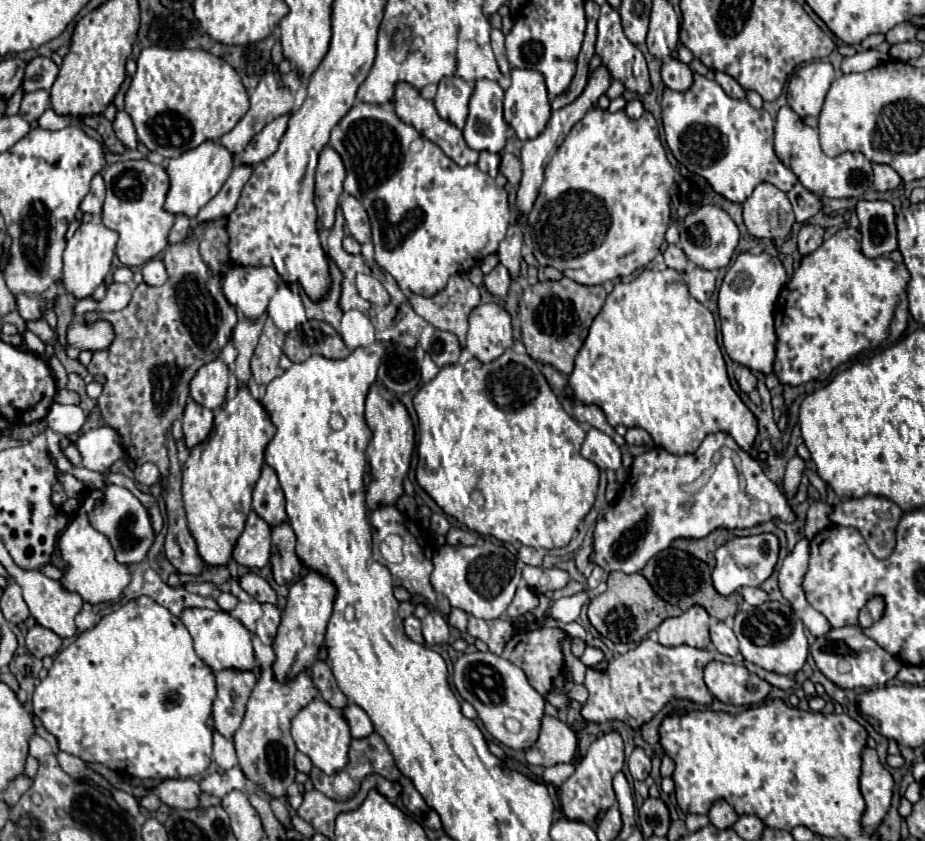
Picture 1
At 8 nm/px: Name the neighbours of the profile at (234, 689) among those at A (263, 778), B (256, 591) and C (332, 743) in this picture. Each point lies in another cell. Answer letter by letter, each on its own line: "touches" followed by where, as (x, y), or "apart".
A: touches (245, 706)
B: apart
C: apart

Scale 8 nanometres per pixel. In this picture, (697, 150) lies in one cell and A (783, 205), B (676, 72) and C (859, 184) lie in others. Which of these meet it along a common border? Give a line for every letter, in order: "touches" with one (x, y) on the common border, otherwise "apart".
A: touches (760, 183)
B: touches (685, 89)
C: touches (778, 156)

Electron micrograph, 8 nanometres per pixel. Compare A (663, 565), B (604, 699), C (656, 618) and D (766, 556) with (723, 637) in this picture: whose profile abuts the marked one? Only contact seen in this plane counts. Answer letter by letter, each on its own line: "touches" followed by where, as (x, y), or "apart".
A: touches (719, 620)
B: touches (722, 653)
C: apart
D: apart

